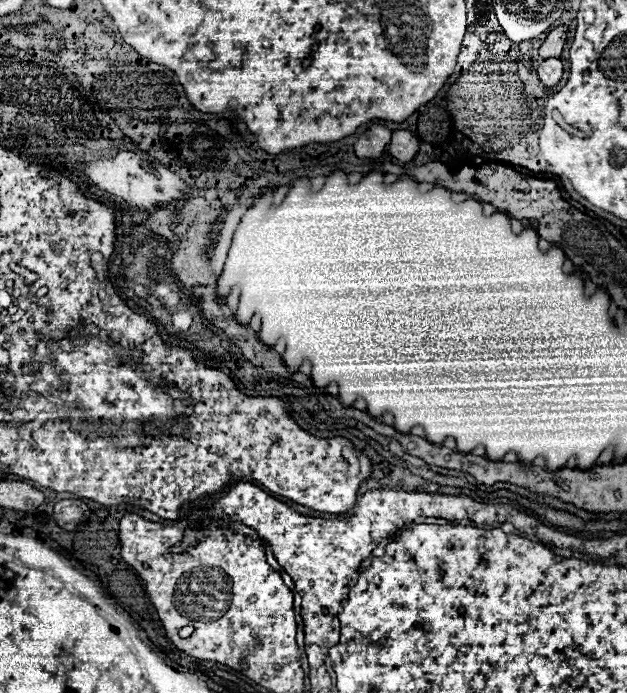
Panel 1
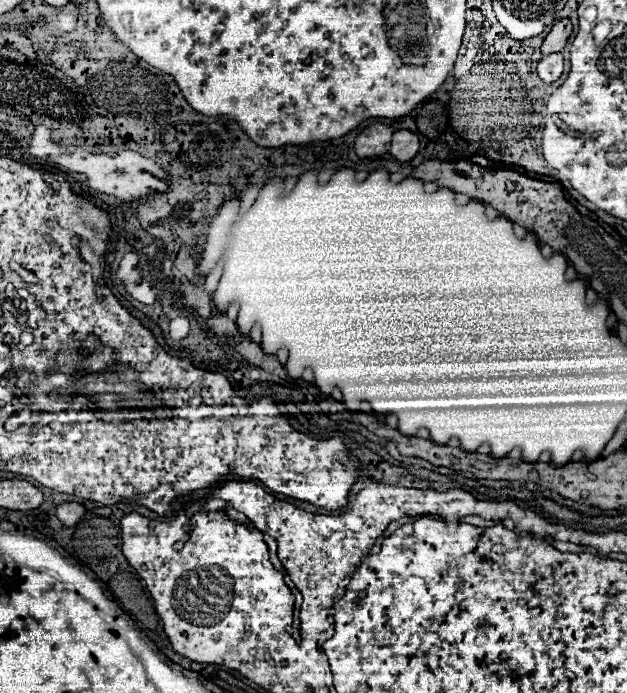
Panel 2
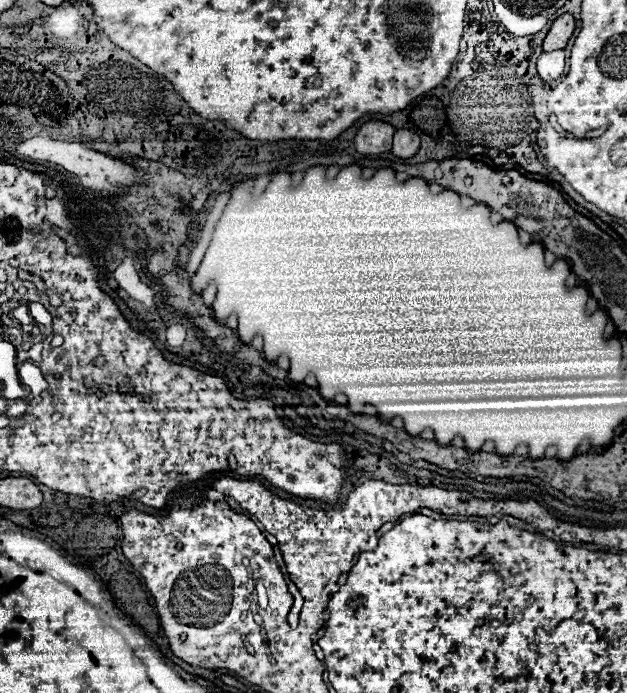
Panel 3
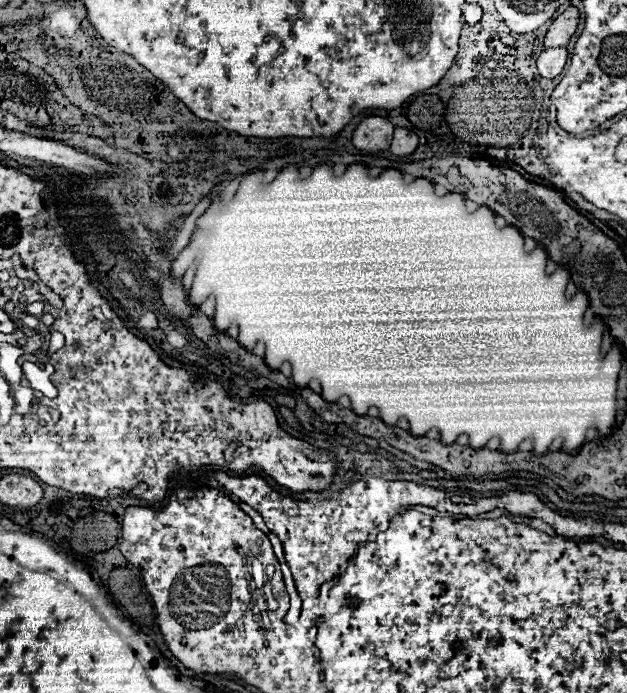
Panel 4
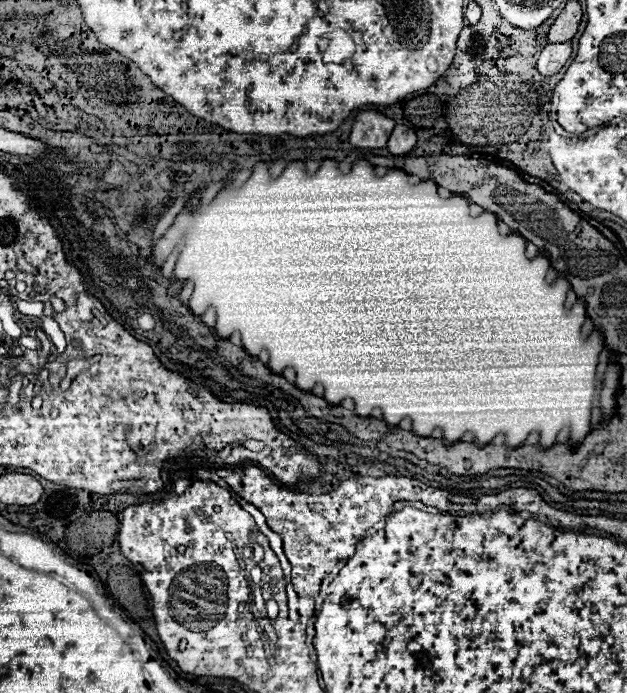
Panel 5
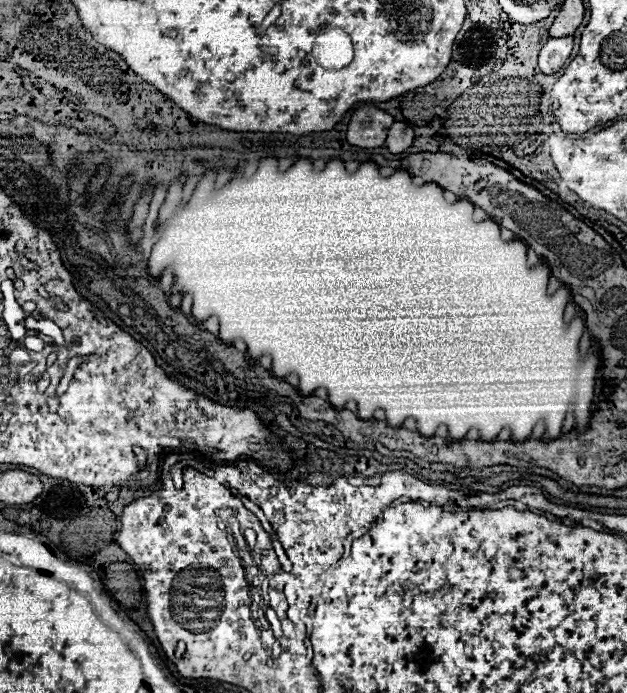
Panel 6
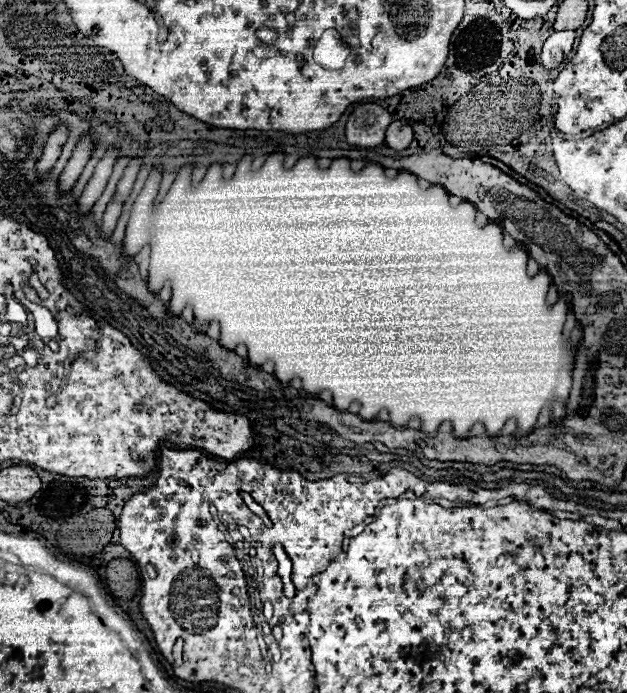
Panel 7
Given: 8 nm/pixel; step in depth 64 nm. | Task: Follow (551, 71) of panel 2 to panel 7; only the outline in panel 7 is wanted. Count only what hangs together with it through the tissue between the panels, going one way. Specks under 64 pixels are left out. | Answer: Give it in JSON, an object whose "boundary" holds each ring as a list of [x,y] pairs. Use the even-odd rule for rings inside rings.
{"boundary":[[[572,30],[554,32],[554,34],[544,42],[542,56],[540,56],[542,66],[548,68],[548,70],[558,68],[558,66],[566,60],[566,56],[570,54],[572,42],[574,42],[574,32],[572,32]]]}

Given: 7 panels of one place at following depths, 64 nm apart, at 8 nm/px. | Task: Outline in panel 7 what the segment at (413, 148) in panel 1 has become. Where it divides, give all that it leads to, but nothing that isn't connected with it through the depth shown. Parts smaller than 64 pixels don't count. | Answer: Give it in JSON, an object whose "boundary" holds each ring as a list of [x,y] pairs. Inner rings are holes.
{"boundary":[[[394,120],[386,130],[386,146],[390,146],[396,152],[406,150],[410,146],[412,138],[414,138],[414,130],[400,120]]]}

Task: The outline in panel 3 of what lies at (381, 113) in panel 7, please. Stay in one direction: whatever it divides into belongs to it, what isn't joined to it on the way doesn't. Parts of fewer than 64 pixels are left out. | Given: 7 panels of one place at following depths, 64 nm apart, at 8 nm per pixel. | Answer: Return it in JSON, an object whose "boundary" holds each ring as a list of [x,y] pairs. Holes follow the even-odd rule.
{"boundary":[[[370,120],[370,122],[362,124],[362,128],[358,130],[358,134],[354,138],[356,152],[358,154],[382,154],[382,152],[388,152],[392,148],[394,132],[396,132],[396,128],[386,124],[386,122]]]}

